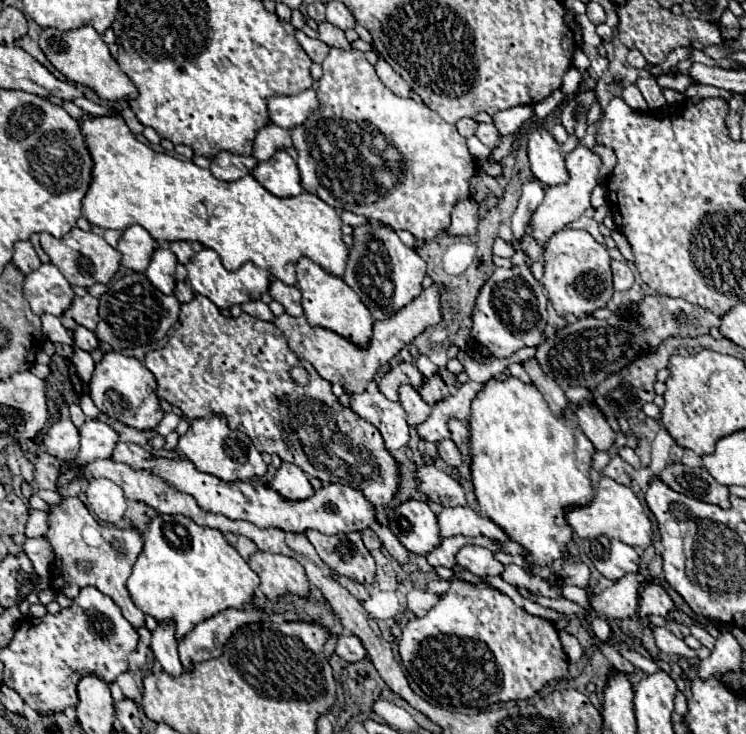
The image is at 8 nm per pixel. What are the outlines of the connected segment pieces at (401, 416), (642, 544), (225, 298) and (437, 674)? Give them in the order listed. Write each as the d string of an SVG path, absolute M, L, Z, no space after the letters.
M360 392L350 396L350 408L364 420L368 420L372 426L378 428L378 432L384 438L386 450L398 450L404 448L408 442L408 424L406 424L406 412L400 402L392 402L380 392Z
M602 476L600 482L596 484L594 498L590 500L590 504L570 506L564 510L564 516L566 516L566 522L570 524L570 528L574 530L574 534L580 538L596 538L600 534L606 534L610 538L622 540L624 544L638 546L638 548L646 548L650 544L652 524L646 518L640 500L628 486L622 486L608 476Z
M202 248L198 254L194 254L192 260L186 264L186 270L188 270L188 284L192 286L192 290L196 294L210 298L218 308L232 308L234 304L240 306L244 302L258 300L270 288L270 272L254 266L252 262L246 262L236 272L230 272L222 266L220 256L212 248Z
M452 582L450 590L440 596L438 604L430 608L426 616L406 624L400 638L400 658L408 674L428 698L440 706L454 708L486 708L496 702L528 700L548 682L568 674L568 656L562 650L556 626L550 620L518 608L506 594L492 588L488 582Z

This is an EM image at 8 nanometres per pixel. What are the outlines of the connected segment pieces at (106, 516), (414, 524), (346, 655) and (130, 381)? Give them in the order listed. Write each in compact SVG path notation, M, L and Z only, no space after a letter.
M94 478L86 490L88 504L92 512L106 524L118 524L126 512L126 498L122 488L116 486L112 480Z
M406 500L388 510L394 536L414 554L428 554L440 544L436 514L424 500Z
M342 634L342 636L338 636L334 654L340 656L342 660L346 660L346 662L358 662L358 660L362 660L366 656L366 650L364 650L362 642L354 634L350 634L350 636Z
M108 352L96 364L94 376L90 380L90 398L102 412L138 430L156 428L162 420L162 408L156 396L154 374L136 358L124 356L120 352Z

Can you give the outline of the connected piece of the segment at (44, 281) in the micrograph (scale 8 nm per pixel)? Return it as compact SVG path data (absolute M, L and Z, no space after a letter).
M48 262L38 270L26 274L24 298L36 316L42 316L46 312L60 316L72 304L74 292L60 270Z

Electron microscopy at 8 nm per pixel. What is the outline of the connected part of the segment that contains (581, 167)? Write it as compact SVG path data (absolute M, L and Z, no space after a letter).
M576 146L570 154L564 156L564 160L566 160L568 176L570 176L568 182L566 184L558 184L558 186L550 186L546 190L544 202L536 208L534 216L530 218L530 236L538 244L546 244L552 234L560 232L564 226L568 226L570 222L578 220L590 208L590 192L596 186L596 174L598 174L600 158L588 148Z

